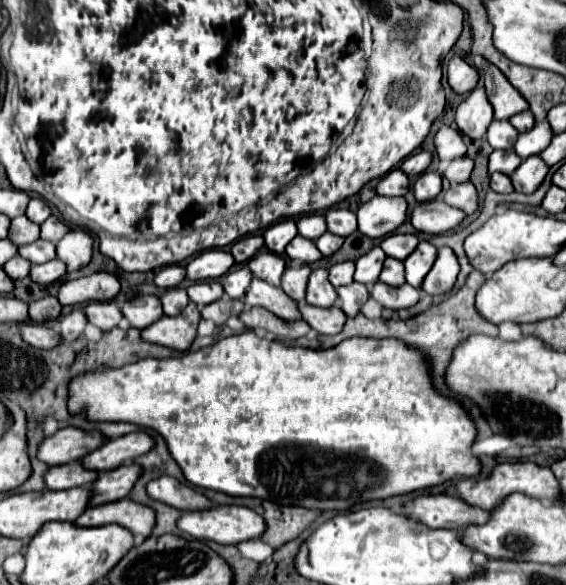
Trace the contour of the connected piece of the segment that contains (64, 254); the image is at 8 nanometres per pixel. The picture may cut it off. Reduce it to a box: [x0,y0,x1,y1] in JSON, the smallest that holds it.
[56,229,92,271]

